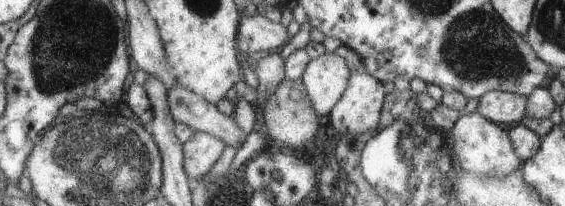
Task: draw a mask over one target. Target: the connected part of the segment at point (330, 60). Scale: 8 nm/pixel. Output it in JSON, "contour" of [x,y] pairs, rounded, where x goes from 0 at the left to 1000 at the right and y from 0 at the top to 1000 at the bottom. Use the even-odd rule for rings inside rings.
{"contour":[[[595,252],[550,282],[533,374],[563,558],[581,558],[614,427],[621,345]]]}

